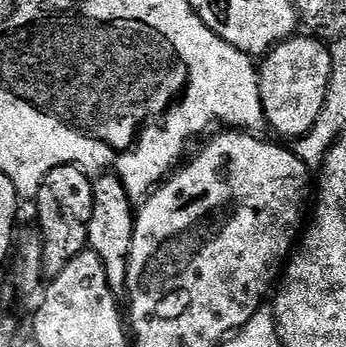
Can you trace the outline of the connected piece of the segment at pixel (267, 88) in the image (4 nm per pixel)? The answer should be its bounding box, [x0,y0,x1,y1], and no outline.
[256,35,330,139]

